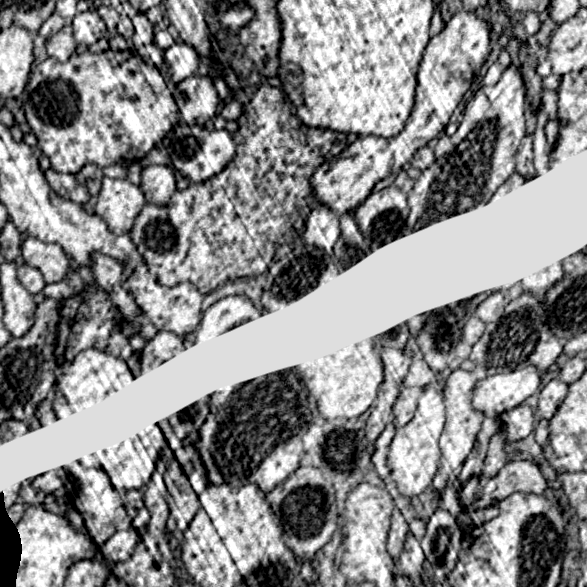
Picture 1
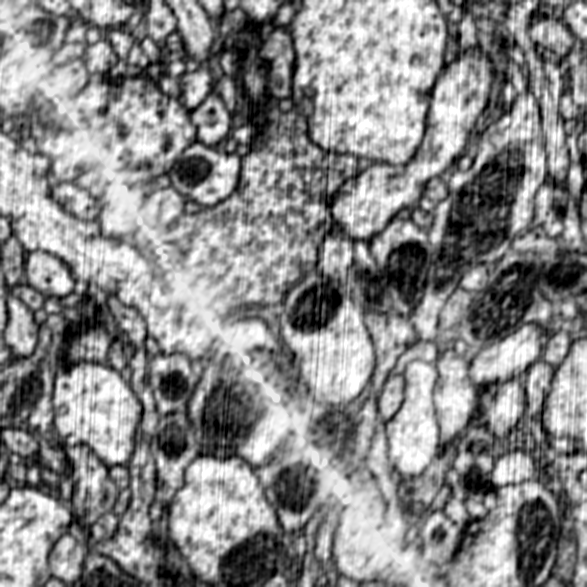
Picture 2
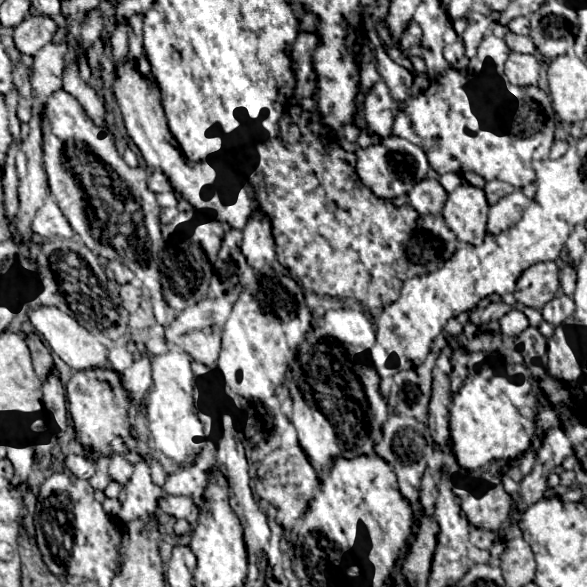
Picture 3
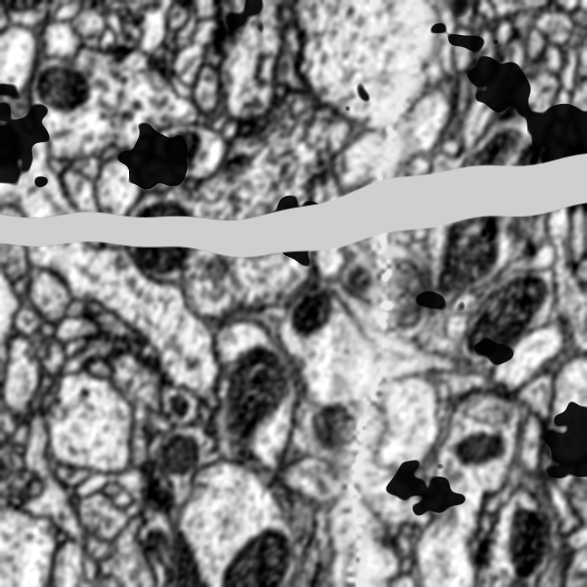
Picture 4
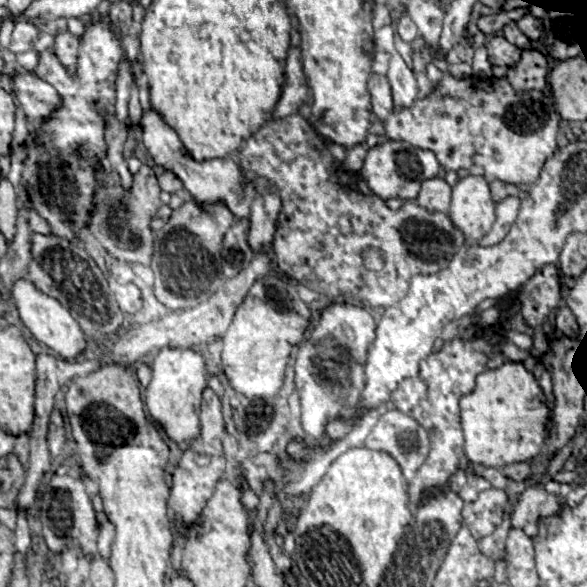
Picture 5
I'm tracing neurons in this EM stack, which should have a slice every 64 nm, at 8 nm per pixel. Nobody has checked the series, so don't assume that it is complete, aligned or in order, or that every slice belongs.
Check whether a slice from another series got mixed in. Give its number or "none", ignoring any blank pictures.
none

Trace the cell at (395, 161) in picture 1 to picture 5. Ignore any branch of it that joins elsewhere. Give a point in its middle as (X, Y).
(219, 179)

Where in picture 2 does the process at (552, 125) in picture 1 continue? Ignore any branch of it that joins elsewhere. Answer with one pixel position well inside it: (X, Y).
(576, 173)

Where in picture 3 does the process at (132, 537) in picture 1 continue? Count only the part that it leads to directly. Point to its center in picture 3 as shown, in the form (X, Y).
(482, 539)

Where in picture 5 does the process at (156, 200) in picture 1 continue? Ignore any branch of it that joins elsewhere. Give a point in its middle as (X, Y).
(435, 195)

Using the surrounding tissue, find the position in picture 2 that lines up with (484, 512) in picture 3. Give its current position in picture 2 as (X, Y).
(97, 506)

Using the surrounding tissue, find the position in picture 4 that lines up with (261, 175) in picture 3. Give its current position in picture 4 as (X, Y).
(325, 149)

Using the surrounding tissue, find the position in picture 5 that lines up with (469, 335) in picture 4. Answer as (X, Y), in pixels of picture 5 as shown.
(117, 306)

